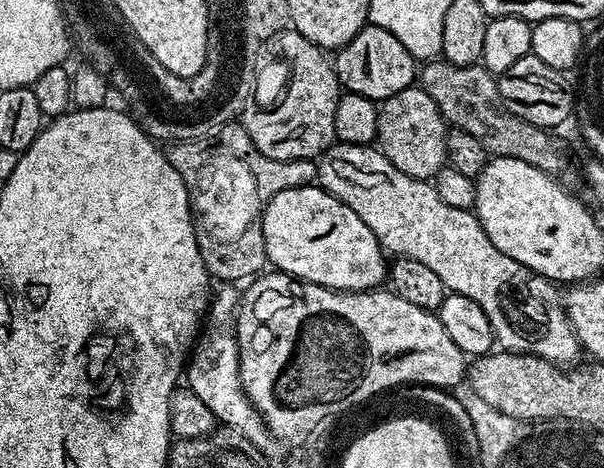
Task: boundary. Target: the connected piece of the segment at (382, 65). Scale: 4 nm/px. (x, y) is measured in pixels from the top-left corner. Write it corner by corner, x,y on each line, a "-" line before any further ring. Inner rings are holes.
367,23
354,40
340,49
332,63
334,73
345,91
364,94
364,98
375,102
392,98
392,94
400,94
400,90
411,87
416,80
416,61
413,54
404,50
400,38
371,23

